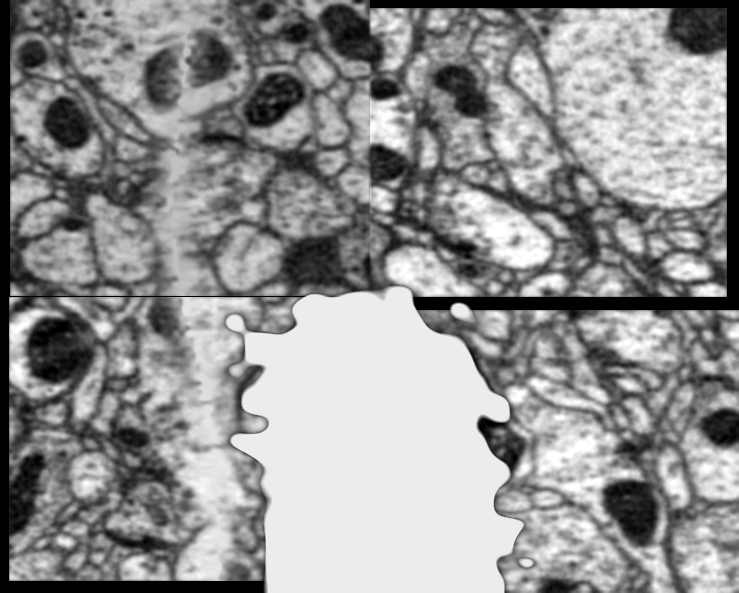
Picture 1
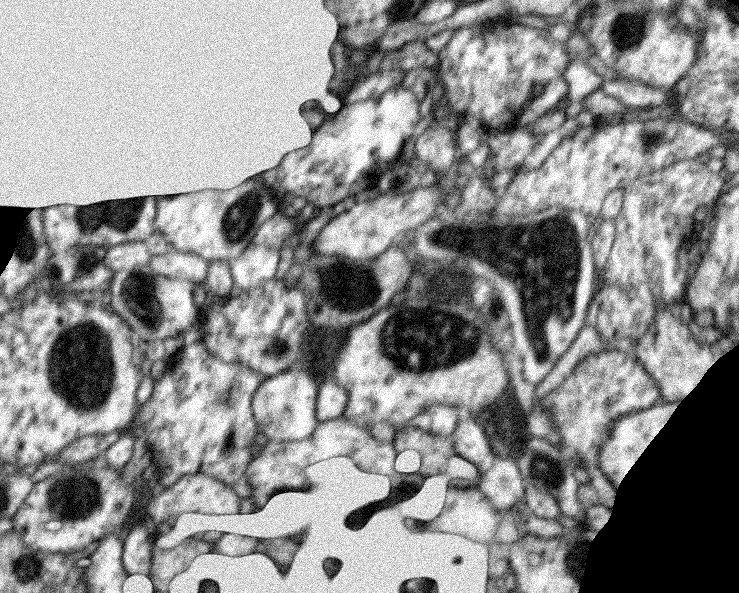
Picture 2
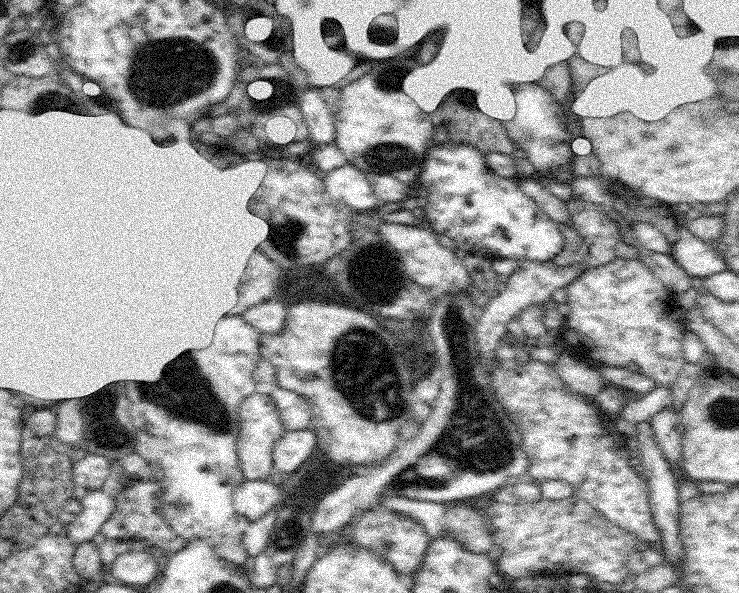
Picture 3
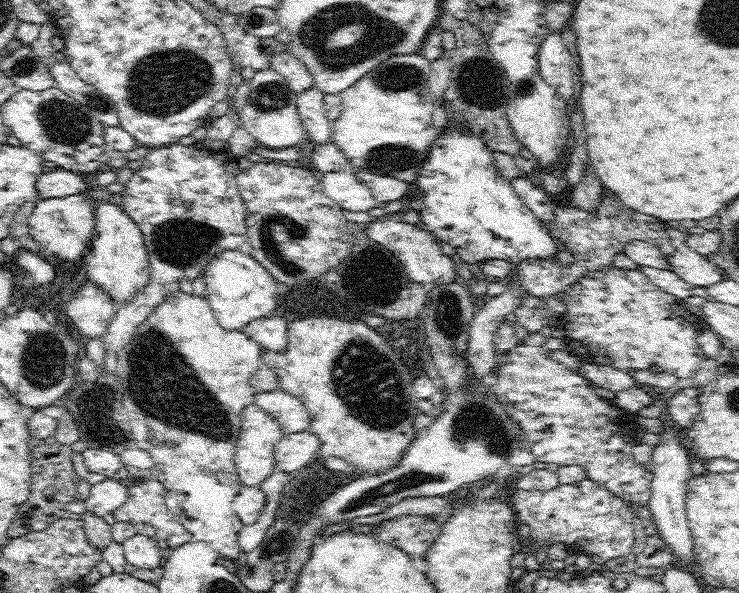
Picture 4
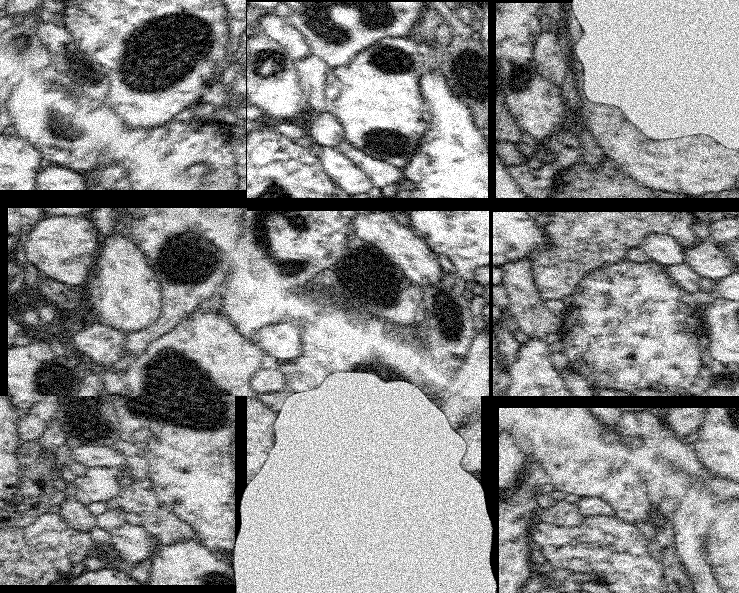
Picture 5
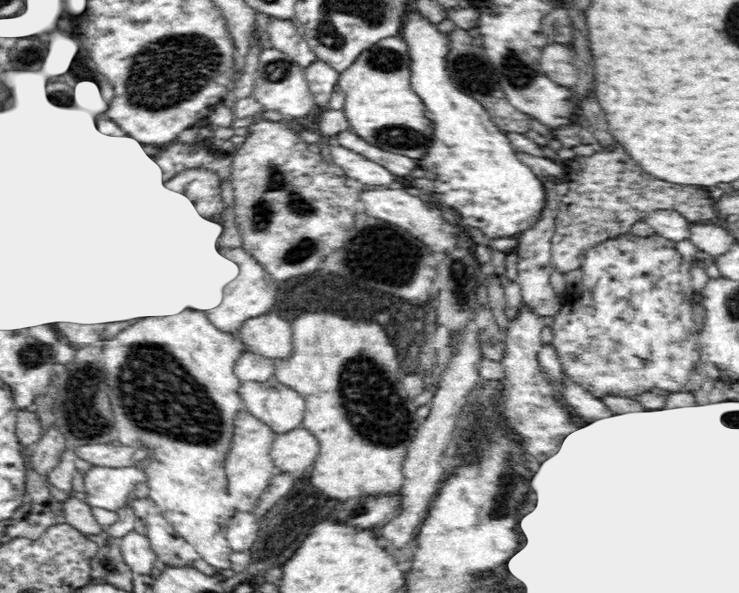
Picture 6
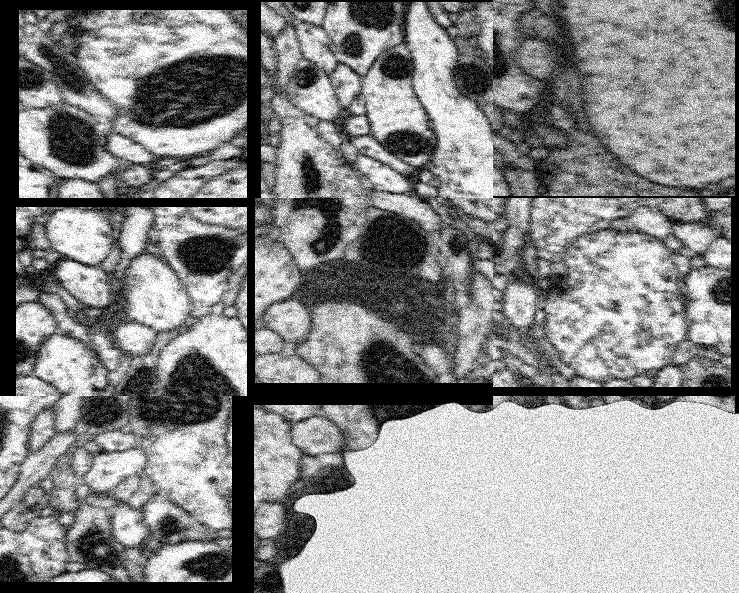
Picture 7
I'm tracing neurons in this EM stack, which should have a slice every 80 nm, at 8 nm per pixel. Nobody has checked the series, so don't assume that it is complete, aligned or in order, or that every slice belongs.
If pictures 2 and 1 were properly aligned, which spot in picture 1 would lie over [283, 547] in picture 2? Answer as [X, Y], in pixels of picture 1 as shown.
[125, 340]

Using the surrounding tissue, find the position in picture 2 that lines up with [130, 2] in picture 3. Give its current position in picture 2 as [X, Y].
[2, 372]

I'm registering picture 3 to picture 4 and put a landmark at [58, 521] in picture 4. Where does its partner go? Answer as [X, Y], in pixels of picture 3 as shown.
[48, 536]

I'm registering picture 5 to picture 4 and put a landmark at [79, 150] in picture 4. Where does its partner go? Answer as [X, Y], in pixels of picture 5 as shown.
[80, 145]

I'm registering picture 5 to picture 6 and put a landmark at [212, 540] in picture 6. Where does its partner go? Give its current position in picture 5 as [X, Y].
[218, 518]

